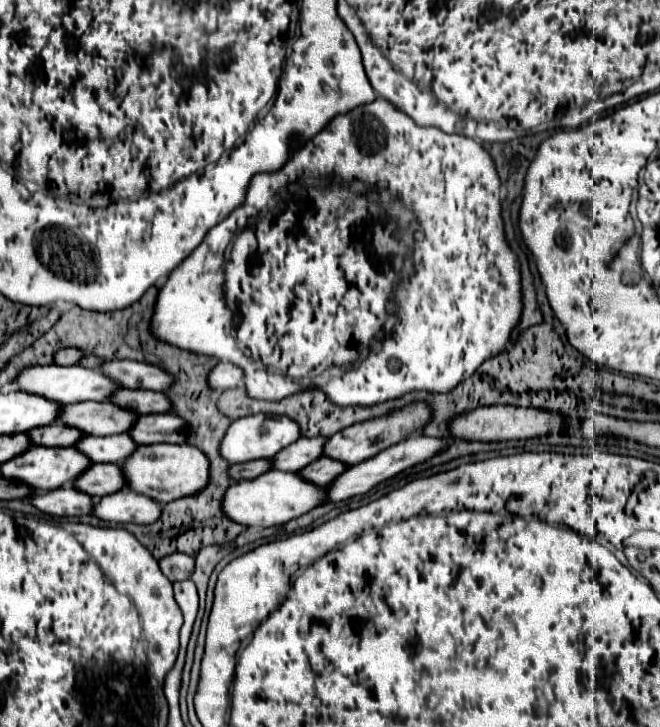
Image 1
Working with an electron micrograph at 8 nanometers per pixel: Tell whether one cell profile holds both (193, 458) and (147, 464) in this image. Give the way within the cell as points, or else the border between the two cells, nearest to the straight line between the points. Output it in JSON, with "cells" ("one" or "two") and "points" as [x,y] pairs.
{"cells":"one","points":[[171,462]]}

